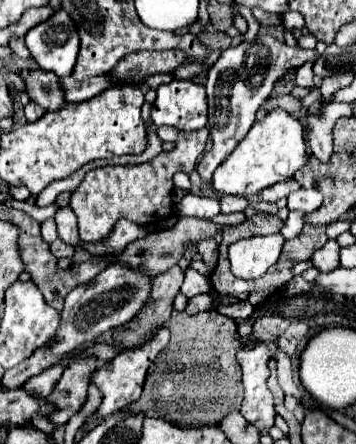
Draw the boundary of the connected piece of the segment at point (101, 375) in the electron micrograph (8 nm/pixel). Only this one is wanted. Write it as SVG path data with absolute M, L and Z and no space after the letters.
M159 329L155 333L155 337L145 343L143 347L139 349L133 349L133 351L125 351L125 353L119 353L117 357L113 357L111 361L107 361L103 367L95 369L93 375L91 375L91 383L97 385L97 389L101 391L103 395L103 401L101 405L91 413L91 417L103 421L107 419L107 415L113 415L113 413L119 413L123 411L129 403L133 403L139 395L141 395L141 389L143 389L143 381L145 381L145 373L149 369L149 365L153 363L153 359L157 357L157 353L169 343L169 329Z

